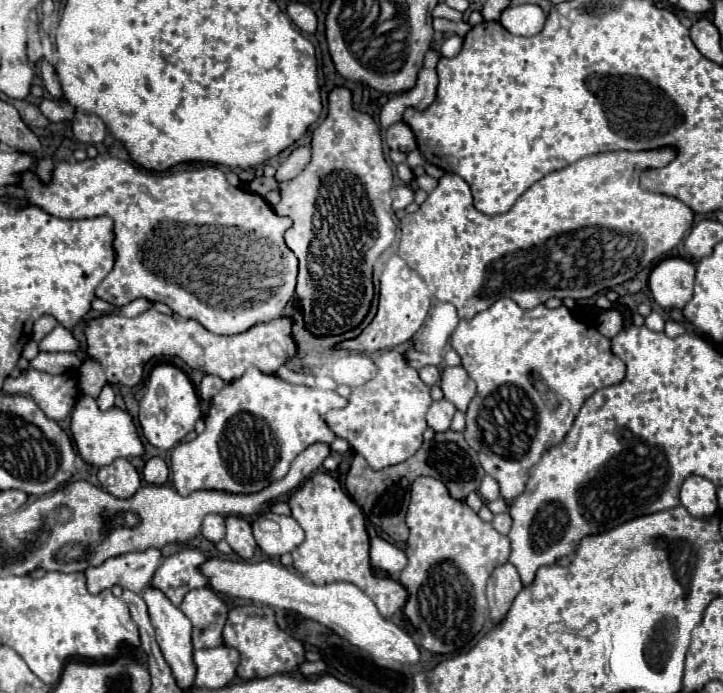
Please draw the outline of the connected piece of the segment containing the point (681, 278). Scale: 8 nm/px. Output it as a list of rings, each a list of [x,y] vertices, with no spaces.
[[[682,257],[662,259],[648,277],[648,287],[654,301],[666,311],[682,309],[692,297],[694,273],[696,269],[692,261]]]

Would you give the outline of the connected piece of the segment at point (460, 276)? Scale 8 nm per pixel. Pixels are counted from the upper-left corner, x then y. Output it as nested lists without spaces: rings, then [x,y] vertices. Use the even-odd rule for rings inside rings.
[[[658,147],[658,149],[650,149],[650,151],[606,151],[606,153],[598,153],[598,155],[590,155],[590,157],[584,157],[560,171],[554,171],[550,175],[546,175],[544,179],[540,179],[538,183],[534,183],[514,205],[508,213],[504,215],[484,215],[480,211],[476,211],[476,207],[472,205],[472,193],[470,193],[470,185],[454,175],[454,173],[446,173],[440,181],[438,181],[438,187],[428,195],[428,199],[420,205],[420,209],[412,215],[404,215],[402,221],[400,221],[400,231],[402,231],[402,239],[400,239],[400,247],[398,247],[398,255],[426,281],[426,287],[430,289],[430,293],[442,301],[442,303],[452,303],[458,311],[458,317],[460,319],[472,319],[476,313],[480,311],[486,311],[494,301],[502,299],[502,297],[510,297],[514,303],[518,303],[522,309],[534,309],[536,305],[548,301],[550,297],[560,297],[560,299],[566,299],[566,297],[572,297],[572,299],[586,299],[586,297],[592,297],[596,295],[598,291],[604,291],[604,289],[610,289],[614,285],[620,285],[628,279],[632,279],[638,271],[642,271],[646,265],[650,265],[652,261],[656,261],[656,257],[668,253],[670,249],[674,249],[684,233],[689,231],[692,227],[692,221],[694,221],[694,213],[688,205],[684,205],[682,201],[674,199],[674,197],[668,197],[668,195],[662,195],[662,193],[654,193],[654,191],[646,191],[642,189],[640,185],[640,179],[632,179],[632,171],[636,169],[638,173],[642,173],[644,169],[660,169],[660,167],[666,167],[670,161],[676,159],[676,147]],[[616,229],[620,233],[628,233],[628,235],[636,235],[636,241],[616,241]]]

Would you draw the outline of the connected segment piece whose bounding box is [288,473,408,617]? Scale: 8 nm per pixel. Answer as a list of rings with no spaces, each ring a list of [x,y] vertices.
[[[316,473],[312,475],[300,489],[290,493],[288,505],[292,511],[292,517],[300,523],[306,537],[304,541],[292,551],[294,557],[294,569],[314,585],[326,585],[336,581],[354,583],[358,589],[362,589],[378,611],[384,617],[392,617],[396,611],[400,611],[406,603],[406,589],[390,579],[390,577],[376,577],[370,567],[370,537],[366,529],[366,521],[362,515],[362,509],[350,499],[340,483],[330,473]]]

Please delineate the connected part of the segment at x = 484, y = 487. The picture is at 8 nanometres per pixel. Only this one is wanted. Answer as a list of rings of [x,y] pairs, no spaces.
[[[486,475],[484,479],[482,479],[482,483],[480,483],[480,497],[484,499],[484,501],[494,501],[494,499],[498,499],[500,497],[500,491],[498,491],[498,483],[496,483],[496,479],[492,479],[490,475]]]

